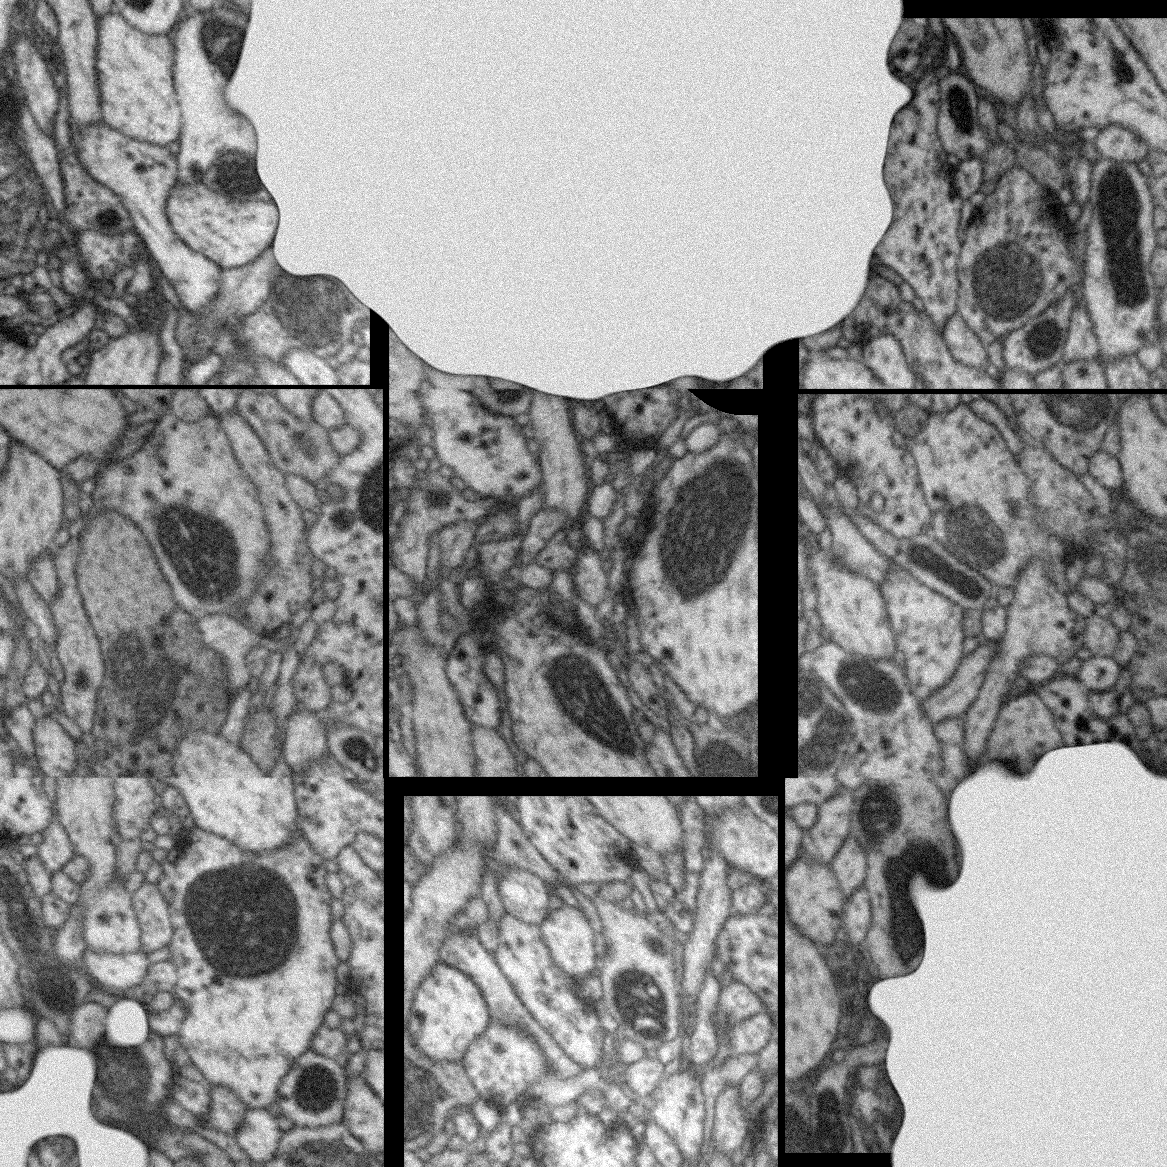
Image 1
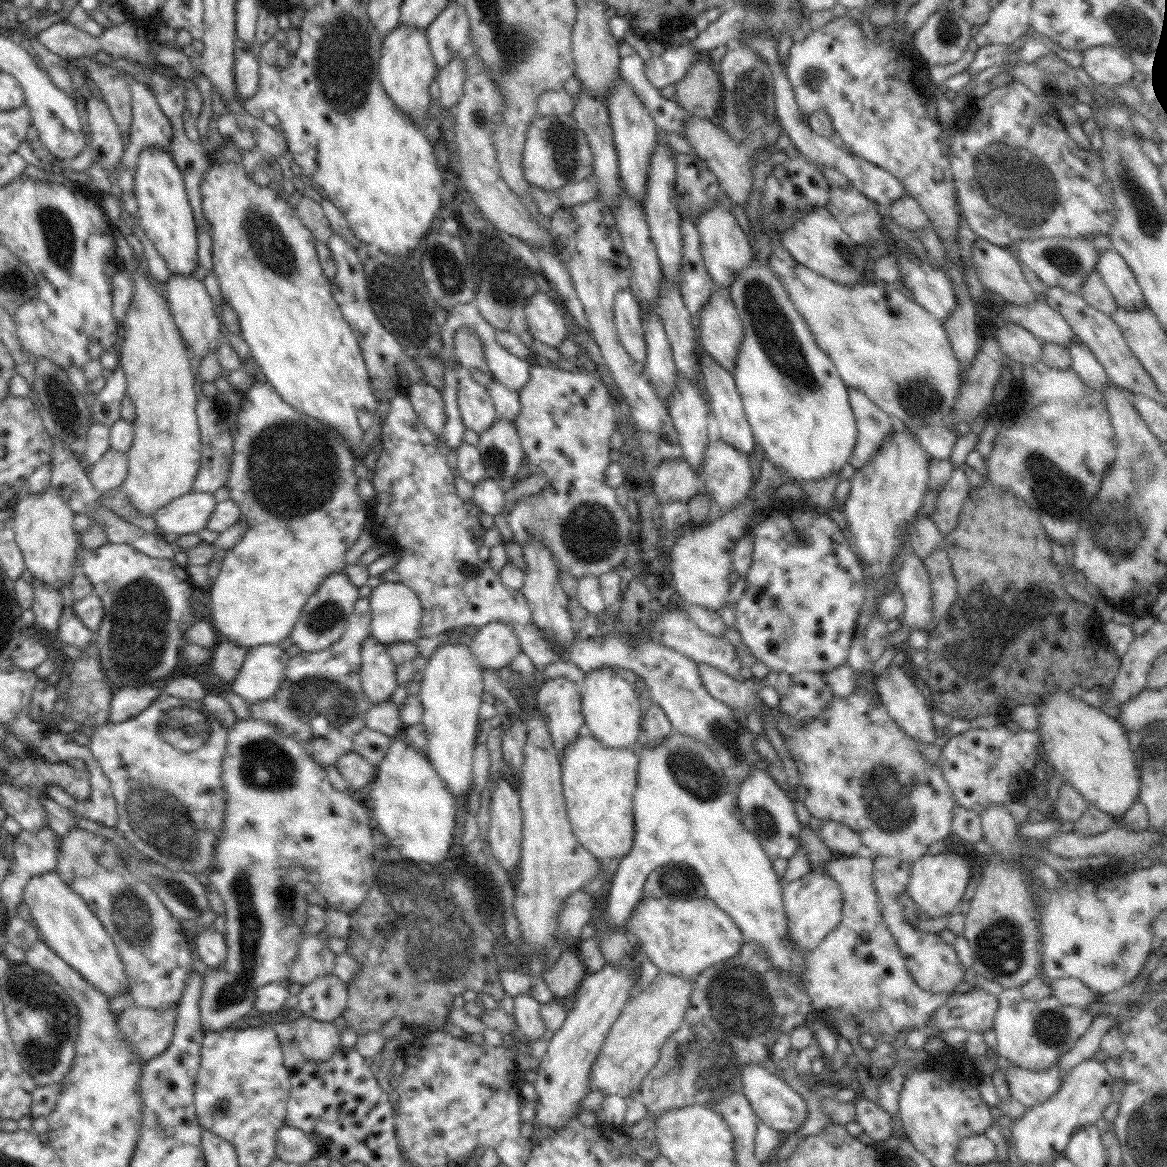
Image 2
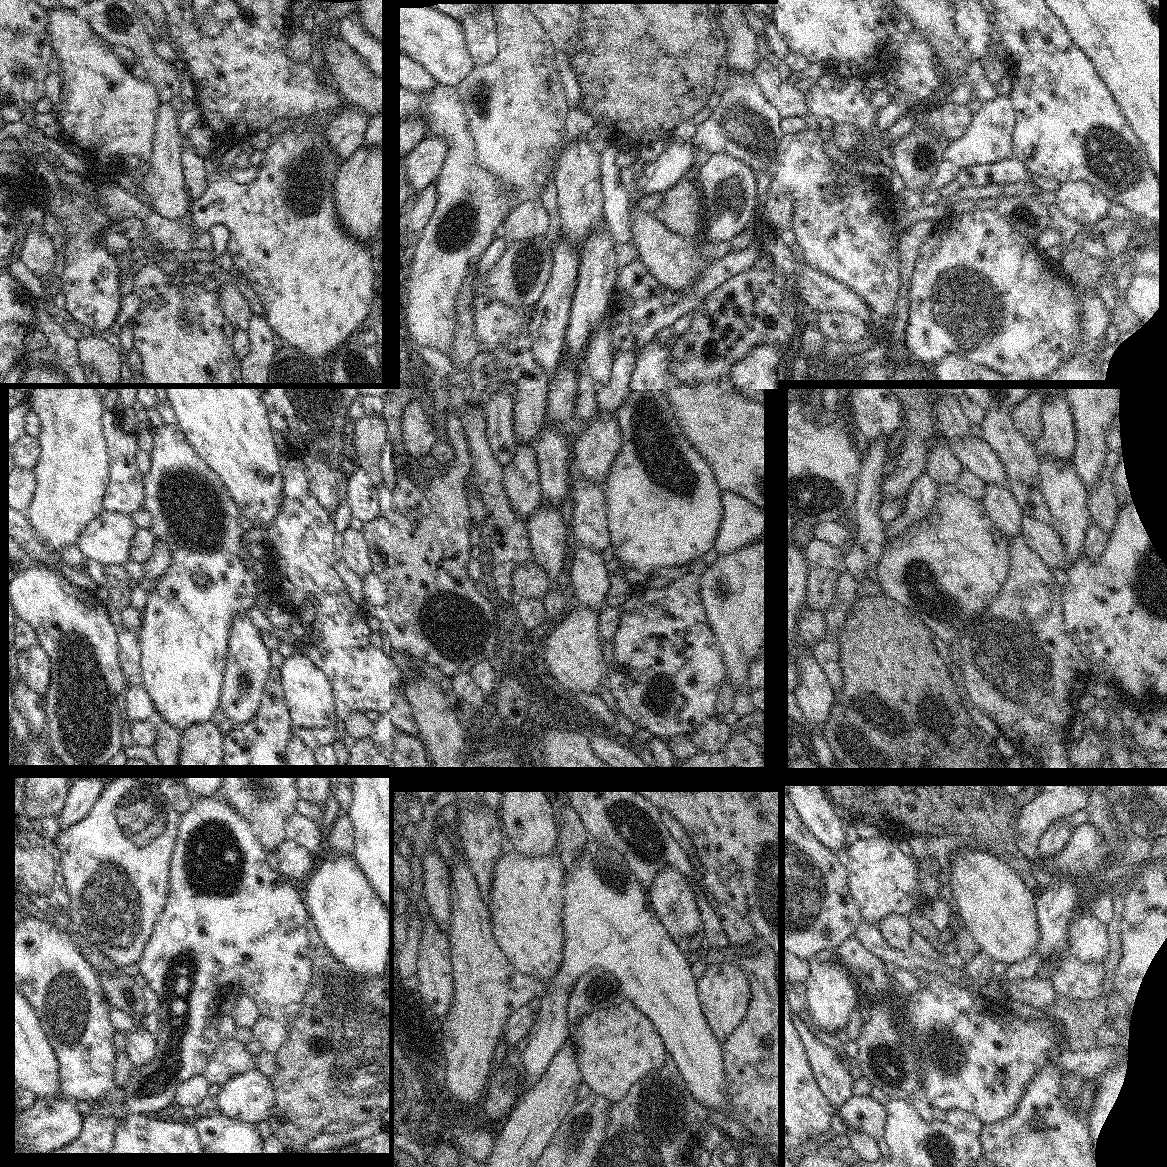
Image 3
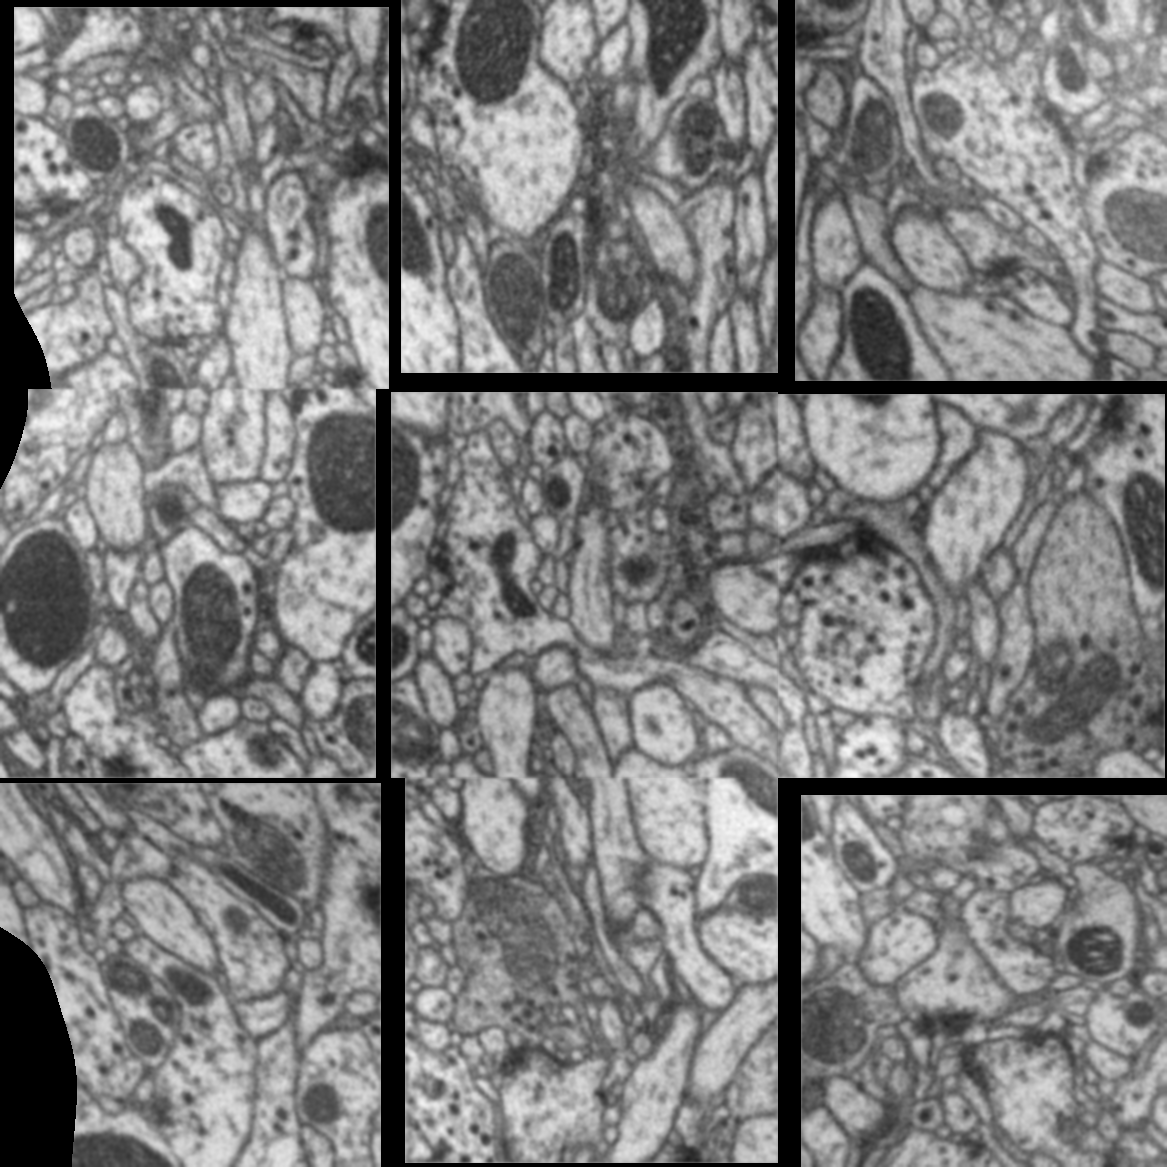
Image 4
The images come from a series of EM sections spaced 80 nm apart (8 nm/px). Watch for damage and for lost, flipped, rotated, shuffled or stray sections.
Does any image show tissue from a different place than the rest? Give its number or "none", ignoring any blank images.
none

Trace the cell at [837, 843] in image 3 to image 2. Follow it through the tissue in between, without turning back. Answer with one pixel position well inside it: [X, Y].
[904, 702]

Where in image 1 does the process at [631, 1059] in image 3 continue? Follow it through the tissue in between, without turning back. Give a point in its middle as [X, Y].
[228, 232]

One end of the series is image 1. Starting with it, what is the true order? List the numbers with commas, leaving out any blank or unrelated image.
1, 4, 2, 3

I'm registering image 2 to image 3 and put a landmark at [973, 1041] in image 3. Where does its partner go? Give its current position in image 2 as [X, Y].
[1085, 910]

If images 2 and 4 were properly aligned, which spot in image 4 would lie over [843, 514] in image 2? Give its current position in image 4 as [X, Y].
[914, 552]

